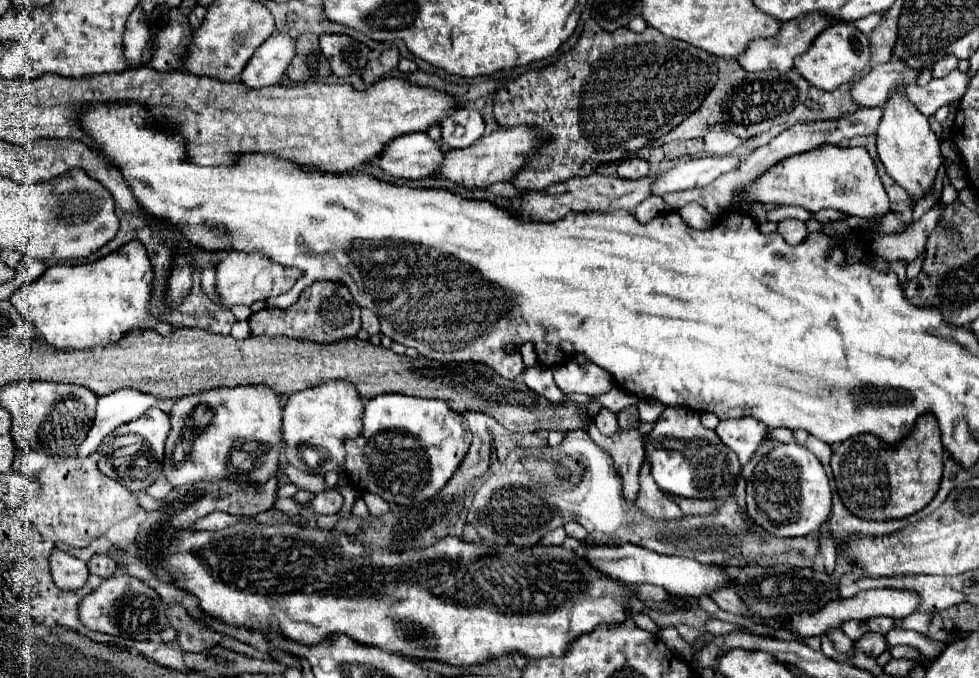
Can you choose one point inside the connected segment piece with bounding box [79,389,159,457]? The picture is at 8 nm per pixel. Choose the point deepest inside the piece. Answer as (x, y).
(117, 408)

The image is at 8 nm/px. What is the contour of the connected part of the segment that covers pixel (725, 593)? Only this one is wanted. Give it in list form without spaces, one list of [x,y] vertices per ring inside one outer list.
[[[719,589],[719,591],[715,591],[715,593],[711,593],[709,595],[723,611],[729,611],[729,613],[737,613],[737,615],[749,615],[749,611],[747,611],[747,607],[743,605],[743,601],[737,597],[737,593],[733,591],[733,589]]]

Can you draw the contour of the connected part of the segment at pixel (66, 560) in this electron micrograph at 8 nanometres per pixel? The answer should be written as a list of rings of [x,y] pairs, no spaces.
[[[53,551],[51,555],[51,573],[53,581],[63,591],[75,591],[87,581],[87,565],[85,561],[69,555],[67,551]]]

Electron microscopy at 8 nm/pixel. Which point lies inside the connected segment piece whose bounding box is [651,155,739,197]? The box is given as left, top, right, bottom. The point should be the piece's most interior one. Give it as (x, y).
(690, 174)

